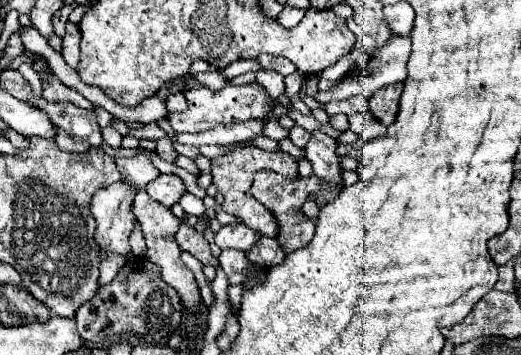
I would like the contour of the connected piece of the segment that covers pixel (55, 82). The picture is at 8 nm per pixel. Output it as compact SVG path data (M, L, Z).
M24 49L22 55L28 55L28 57L32 57L32 63L42 65L40 81L42 81L42 93L46 95L48 101L50 101L50 99L52 99L52 101L70 101L70 103L76 103L76 105L80 105L80 107L84 107L84 109L90 111L90 105L92 105L92 103L90 103L88 99L84 99L76 89L70 89L70 87L62 85L62 81L54 75L54 71L48 67L48 63L46 63L46 59L44 59L42 55L32 53L32 51L28 51L28 49Z

